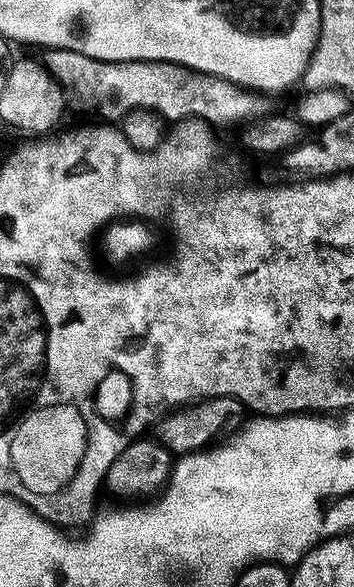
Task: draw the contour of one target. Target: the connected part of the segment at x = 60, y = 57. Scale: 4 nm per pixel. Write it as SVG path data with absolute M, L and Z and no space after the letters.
M58 47L45 50L42 62L60 83L71 110L73 107L76 111L97 111L104 121L119 121L133 107L157 111L165 121L203 119L209 125L247 124L270 111L267 94L170 61L136 59L133 63L111 63Z

